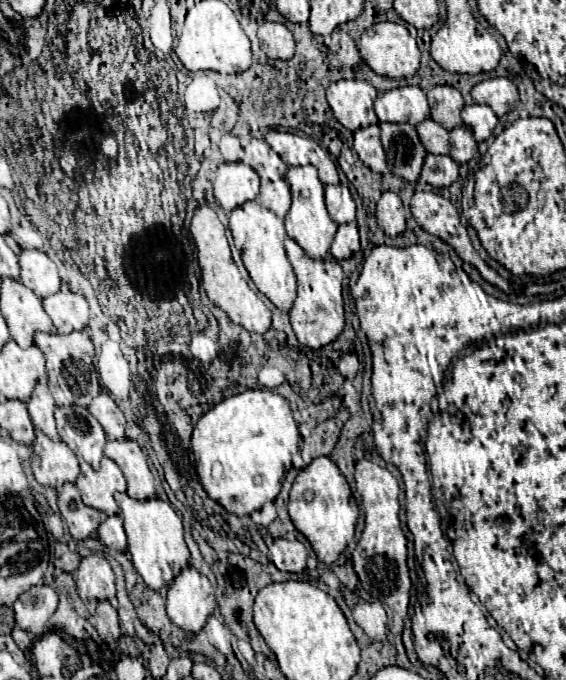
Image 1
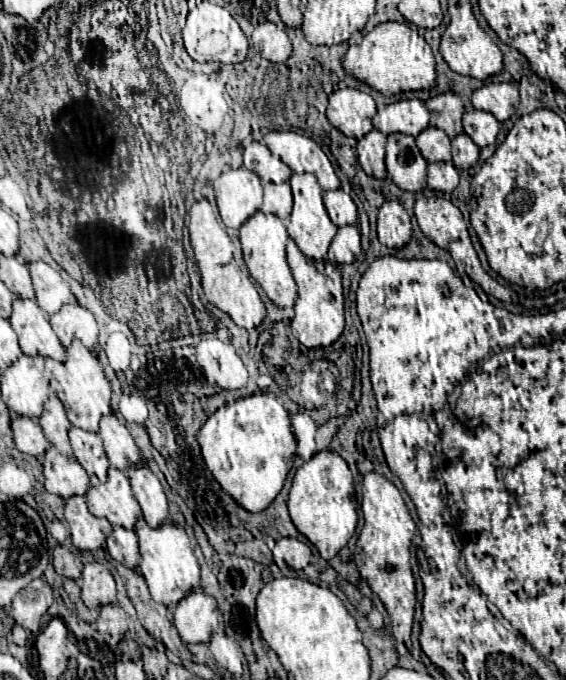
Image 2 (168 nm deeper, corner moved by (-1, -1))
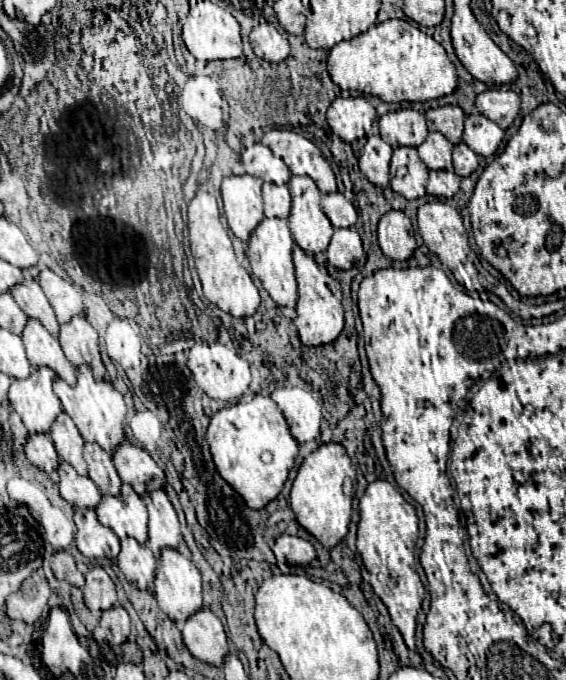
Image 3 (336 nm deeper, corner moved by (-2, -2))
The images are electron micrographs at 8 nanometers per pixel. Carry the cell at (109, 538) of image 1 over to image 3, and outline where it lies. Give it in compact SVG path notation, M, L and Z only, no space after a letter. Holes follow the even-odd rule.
M126 537L120 541L118 569L134 587L148 589L154 581L156 557L148 545L140 545L136 539Z

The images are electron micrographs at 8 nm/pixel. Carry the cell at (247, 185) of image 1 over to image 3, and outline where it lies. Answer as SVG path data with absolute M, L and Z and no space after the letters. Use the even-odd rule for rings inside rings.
M230 175L222 181L224 215L232 233L248 241L254 227L264 219L262 181L252 175Z

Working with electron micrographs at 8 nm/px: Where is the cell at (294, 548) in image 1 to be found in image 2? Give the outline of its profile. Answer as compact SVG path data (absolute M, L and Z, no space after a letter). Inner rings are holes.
M281 538L273 548L273 560L281 570L303 570L311 562L311 548L297 538Z

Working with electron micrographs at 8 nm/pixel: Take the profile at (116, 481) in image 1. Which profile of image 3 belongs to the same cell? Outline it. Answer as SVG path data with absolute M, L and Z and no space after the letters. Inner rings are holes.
M124 483L118 495L102 495L96 507L98 521L110 527L120 539L134 537L138 543L148 541L148 513L140 495Z

